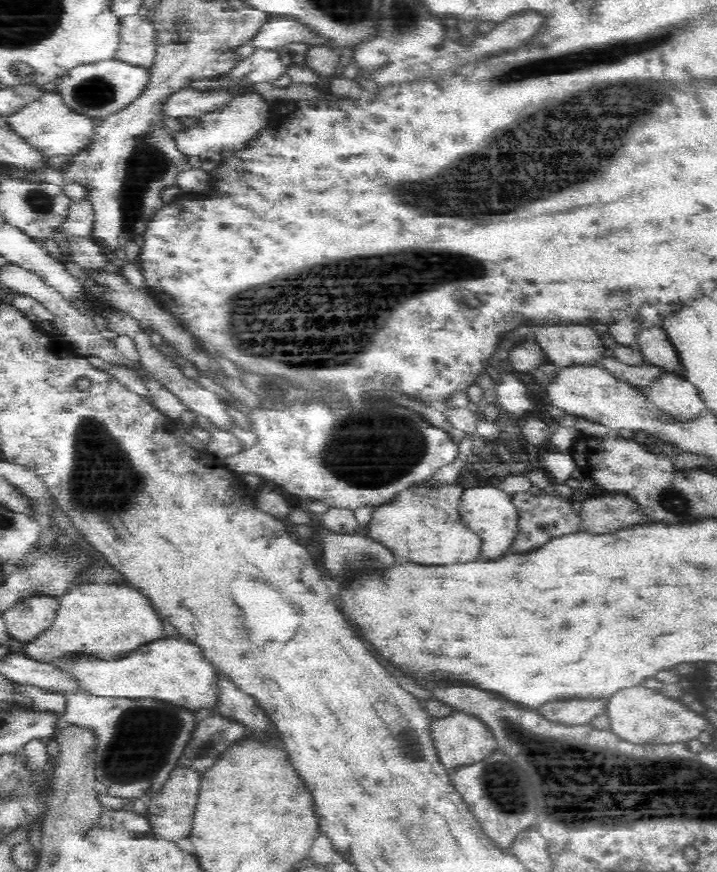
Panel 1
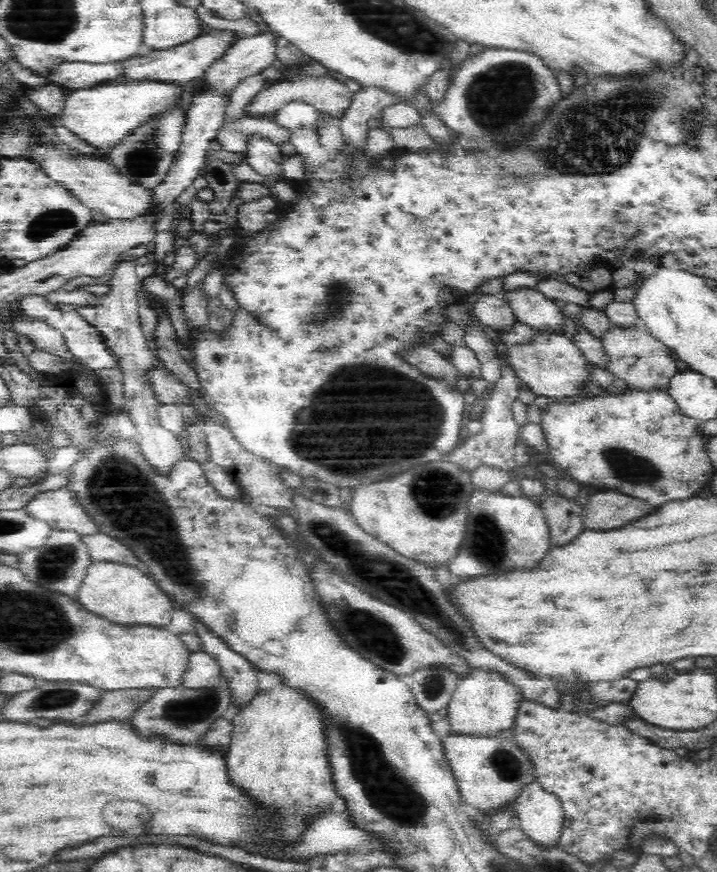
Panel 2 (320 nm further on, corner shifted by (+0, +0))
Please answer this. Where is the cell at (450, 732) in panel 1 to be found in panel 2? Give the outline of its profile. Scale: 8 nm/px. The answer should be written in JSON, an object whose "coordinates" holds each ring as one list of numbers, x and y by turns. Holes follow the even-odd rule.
{"coordinates":[[476,669,476,674,459,682,446,706,445,718,450,736,483,739,498,737,502,730,508,730,514,724,515,705,521,697,521,692,504,681,500,675]]}

